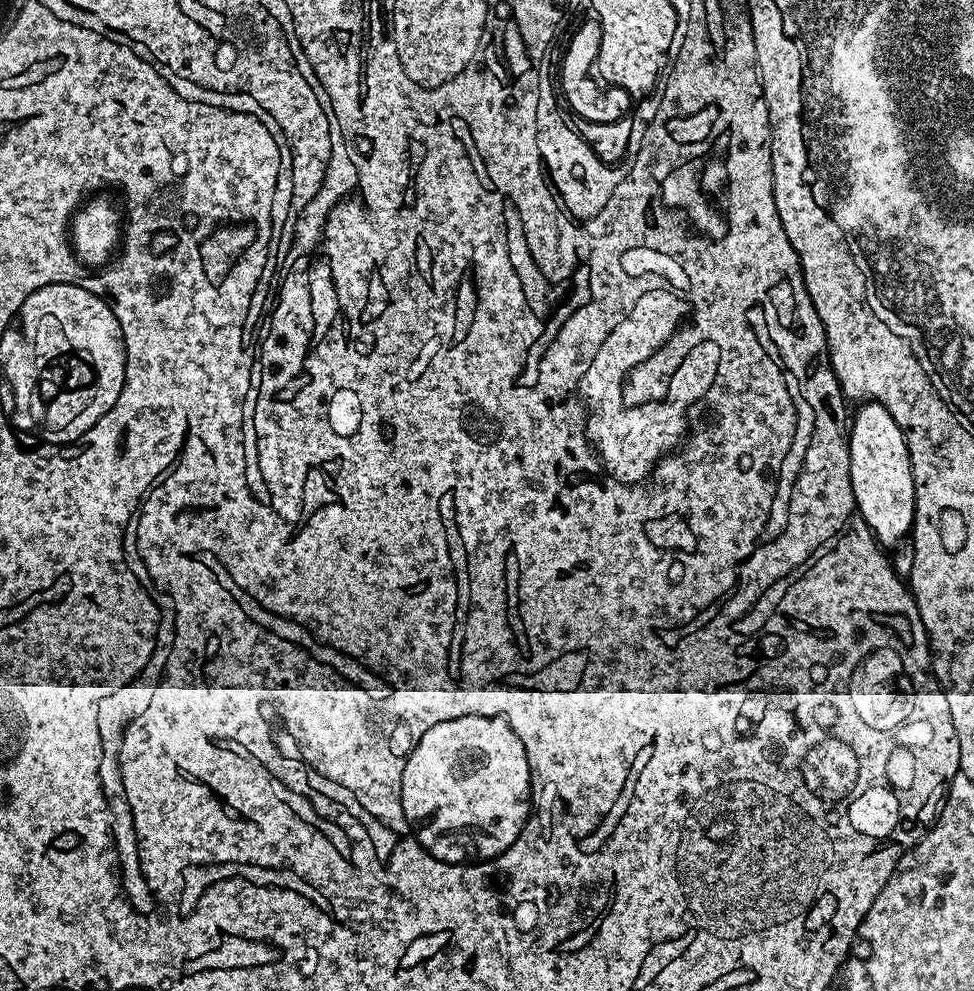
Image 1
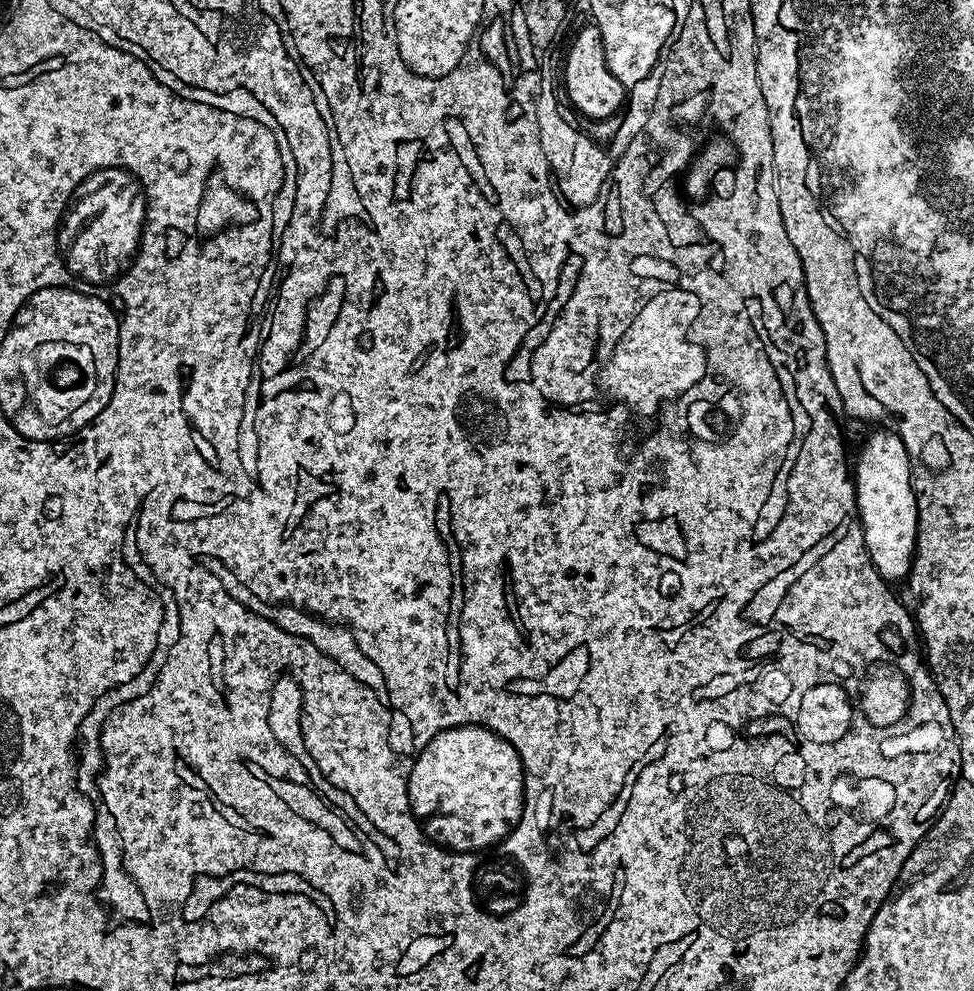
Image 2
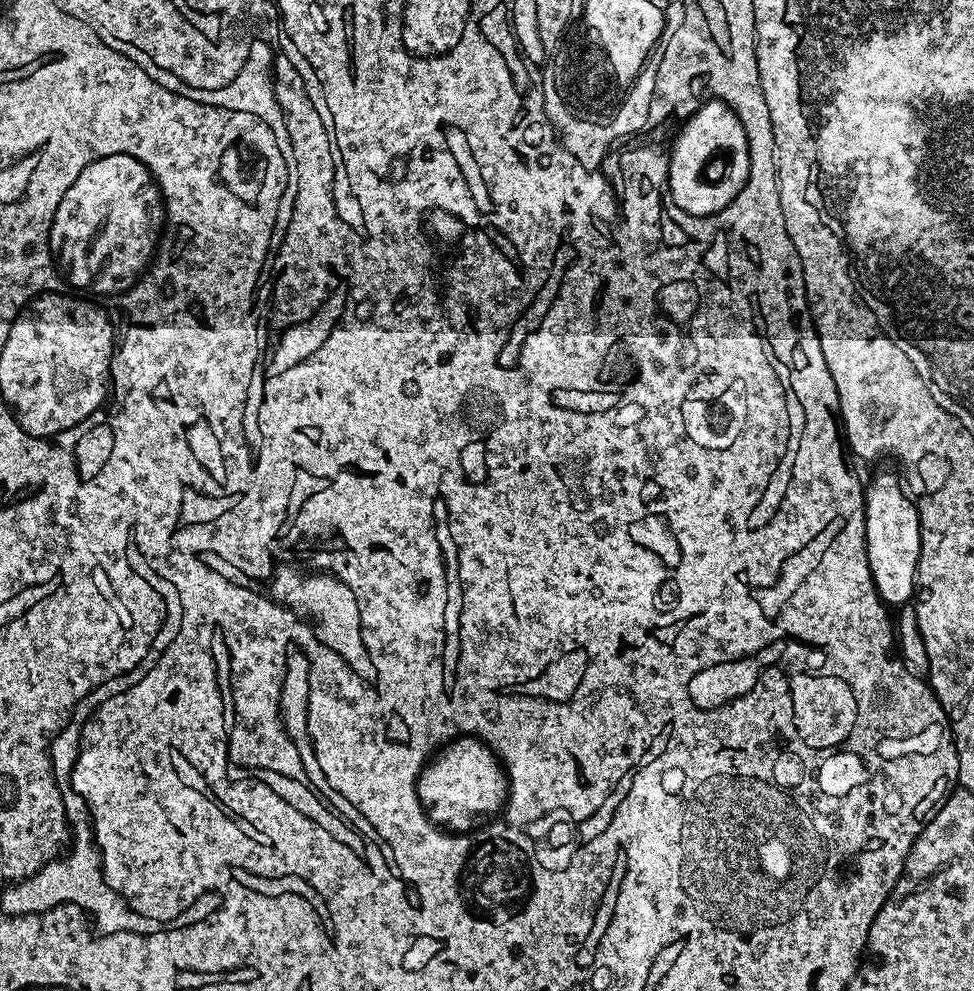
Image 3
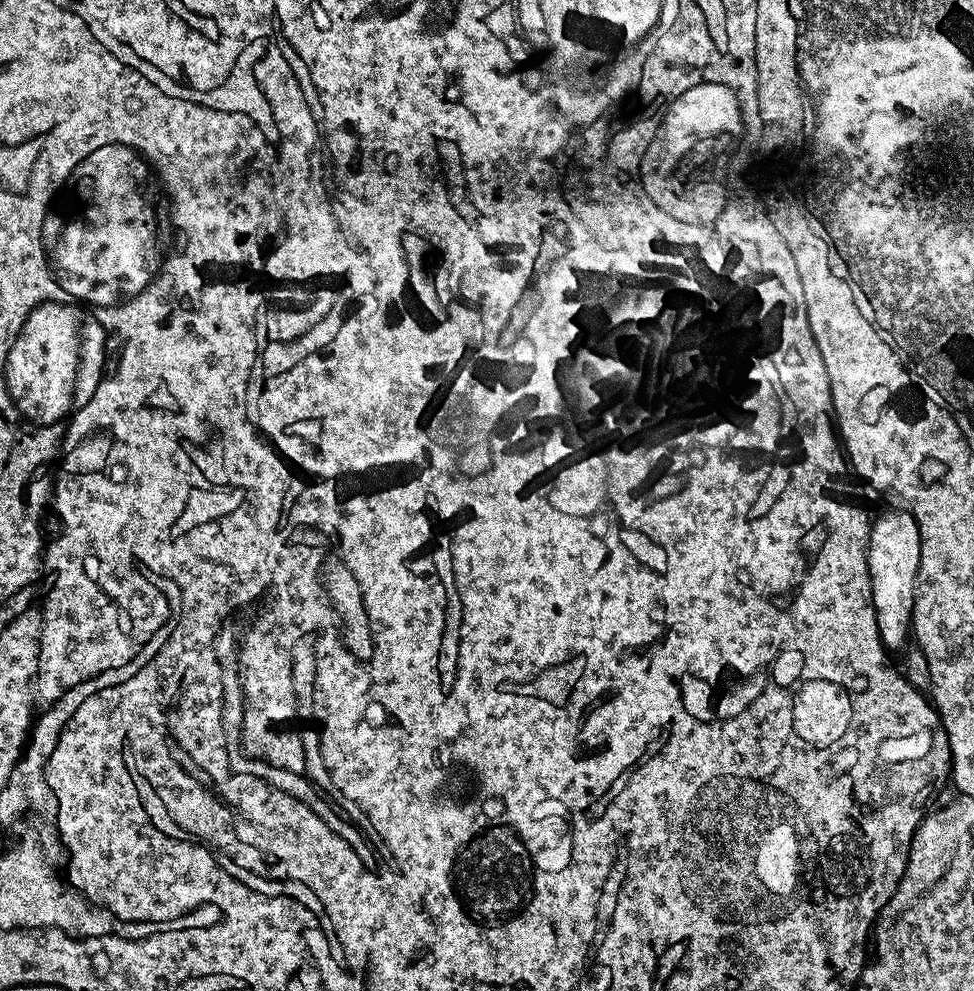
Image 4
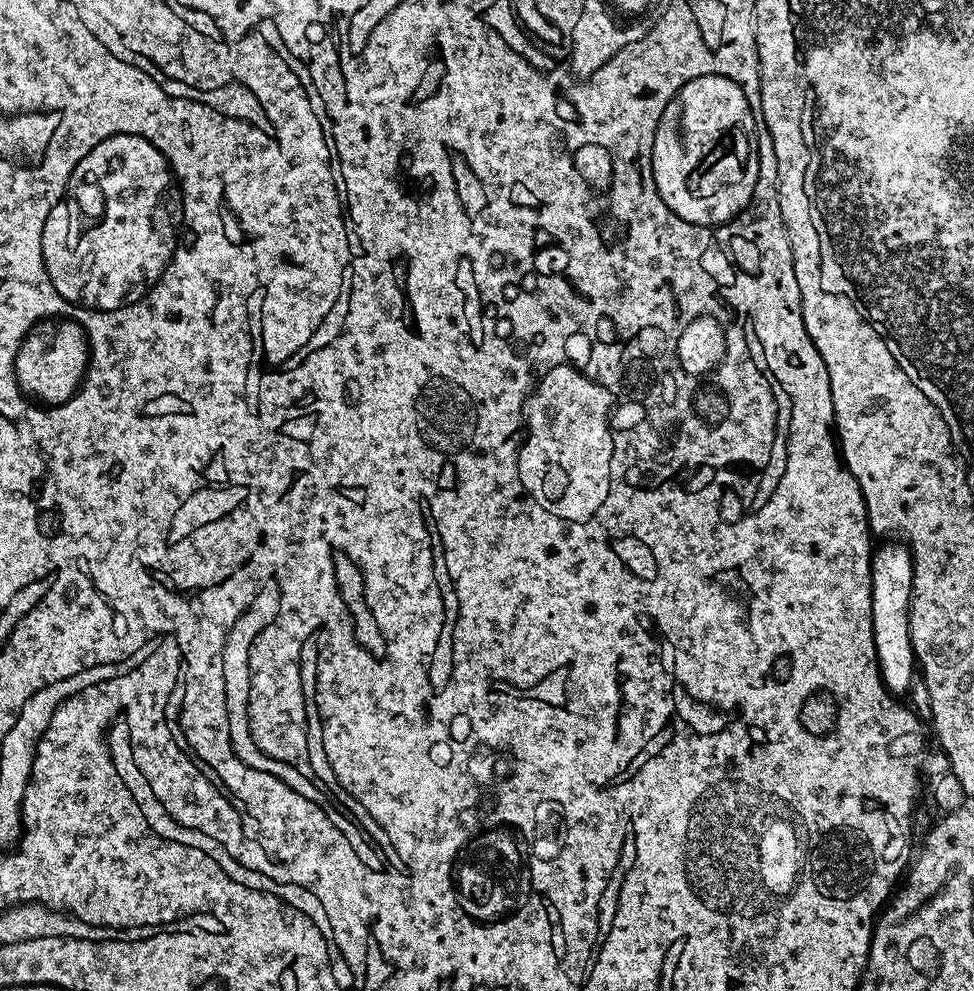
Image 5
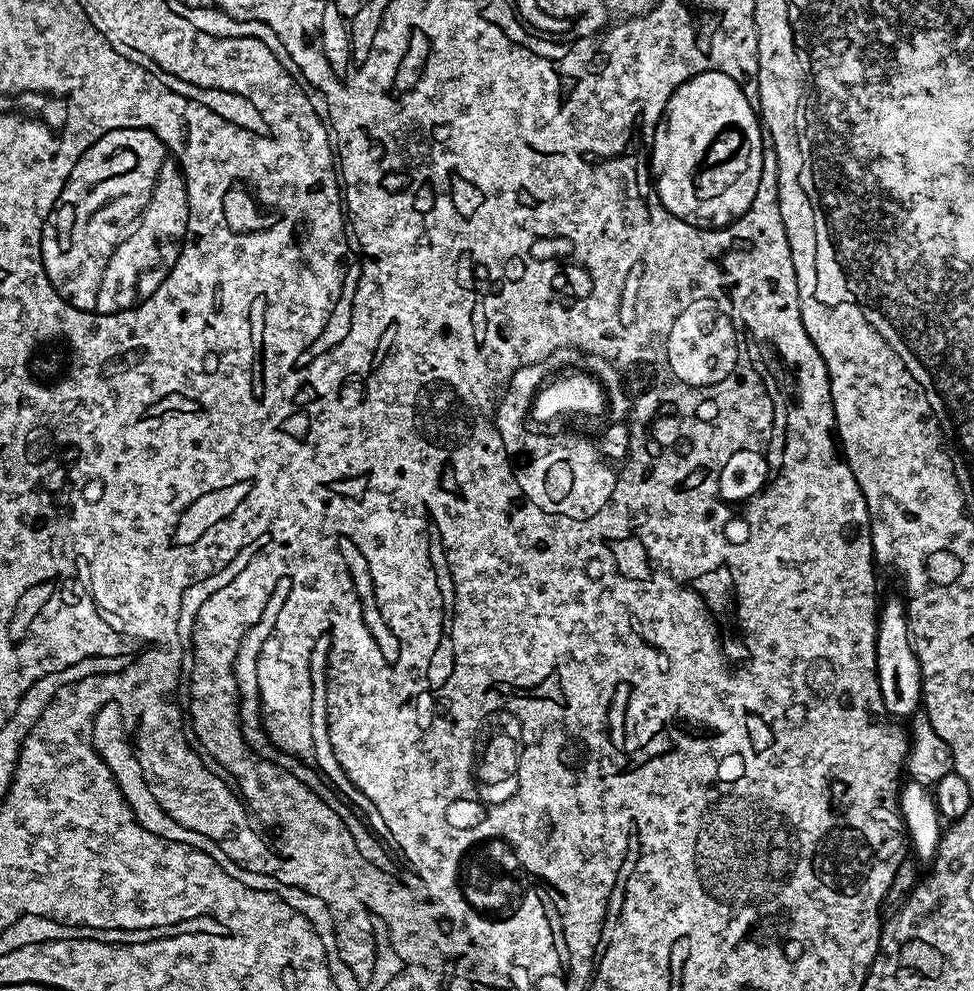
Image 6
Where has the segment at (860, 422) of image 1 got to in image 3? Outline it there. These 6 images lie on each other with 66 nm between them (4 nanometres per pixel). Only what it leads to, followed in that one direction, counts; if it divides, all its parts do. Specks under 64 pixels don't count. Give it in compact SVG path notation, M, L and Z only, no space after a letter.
M880 472L867 485L864 494L864 537L870 574L885 604L895 606L913 599L916 567L920 557L920 512L910 499L901 477Z

